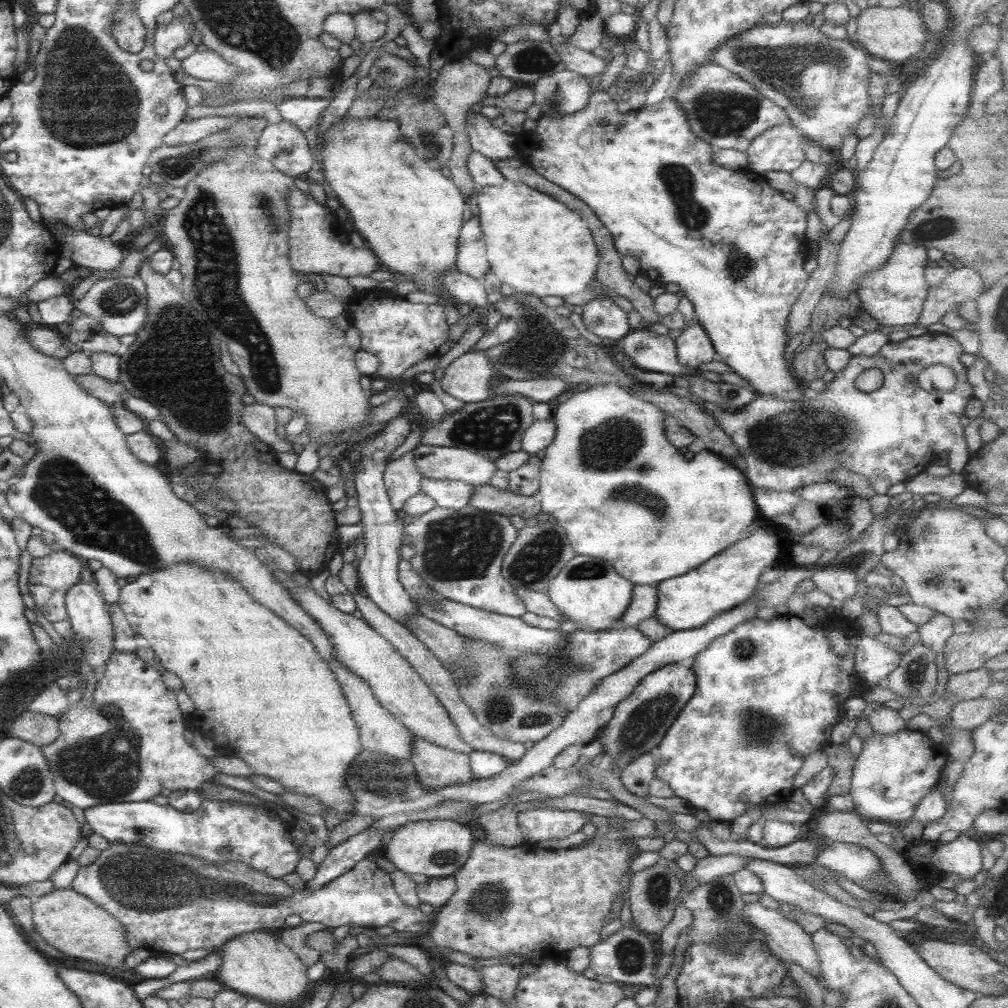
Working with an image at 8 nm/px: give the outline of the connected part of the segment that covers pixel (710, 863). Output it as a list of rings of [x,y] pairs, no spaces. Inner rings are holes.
[[[707,855],[697,859],[695,866],[686,872],[687,880],[684,886],[692,880],[703,884],[718,876],[731,876],[734,872],[746,868],[749,859],[749,857],[737,855]]]

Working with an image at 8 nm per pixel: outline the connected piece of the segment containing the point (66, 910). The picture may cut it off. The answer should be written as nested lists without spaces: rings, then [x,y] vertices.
[[[69,888],[54,889],[31,901],[32,926],[49,946],[71,958],[83,958],[109,968],[117,968],[129,954],[124,930],[98,904]]]

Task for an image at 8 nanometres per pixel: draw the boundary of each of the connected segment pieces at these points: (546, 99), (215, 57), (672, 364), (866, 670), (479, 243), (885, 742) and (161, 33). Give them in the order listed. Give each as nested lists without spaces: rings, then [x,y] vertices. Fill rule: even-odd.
[[[563,69],[538,78],[531,90],[532,104],[539,108],[539,116],[565,116],[583,110],[593,88],[580,74]]]
[[[194,50],[180,62],[180,68],[187,76],[198,80],[212,80],[227,85],[238,75],[238,70],[227,64],[216,52],[210,50]]]
[[[646,327],[630,330],[616,343],[617,349],[631,358],[633,366],[641,370],[683,377],[693,374],[693,368],[687,369],[678,363],[674,340],[667,335],[657,334]]]
[[[855,634],[853,670],[857,679],[867,686],[884,684],[886,677],[899,665],[899,653],[887,649],[875,637]]]
[[[475,217],[469,218],[467,222],[461,226],[458,235],[458,245],[456,252],[456,271],[470,276],[474,279],[483,280],[482,276],[488,270],[488,262],[486,261],[486,250],[483,234],[479,230],[479,222],[477,222]]]
[[[903,729],[889,736],[872,733],[862,743],[861,751],[852,765],[848,788],[849,799],[853,802],[851,810],[866,821],[886,822],[901,826],[912,818],[917,803],[938,784],[947,760],[945,748],[933,743],[924,732]]]
[[[187,15],[183,19],[174,17],[168,24],[158,24],[152,36],[154,53],[161,59],[167,58],[175,48],[179,48],[190,41],[190,29],[195,28]]]

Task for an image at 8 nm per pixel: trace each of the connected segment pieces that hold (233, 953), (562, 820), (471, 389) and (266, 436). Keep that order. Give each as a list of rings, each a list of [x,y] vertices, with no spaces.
[[[257,930],[236,934],[218,947],[220,967],[218,968],[221,985],[224,988],[244,994],[249,999],[261,1000],[271,1006],[285,1006],[299,1000],[310,989],[306,977],[306,966],[270,930]]]
[[[527,808],[517,813],[516,823],[525,840],[536,843],[539,840],[563,838],[579,831],[587,823],[587,816],[577,811]]]
[[[482,350],[467,351],[438,374],[438,383],[443,392],[461,402],[481,402],[490,396],[491,374],[494,372]]]
[[[257,403],[244,405],[241,422],[251,436],[268,444],[275,453],[293,452],[291,444],[281,438],[281,432],[273,418],[273,407]]]

